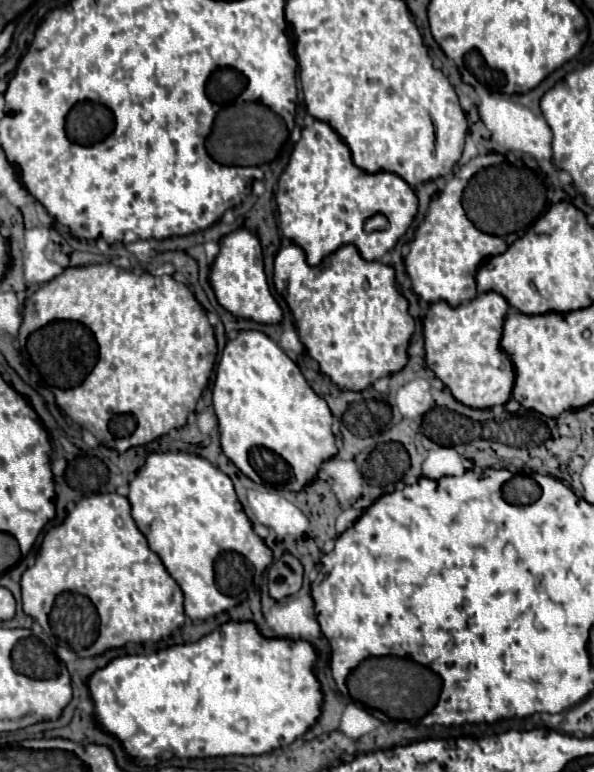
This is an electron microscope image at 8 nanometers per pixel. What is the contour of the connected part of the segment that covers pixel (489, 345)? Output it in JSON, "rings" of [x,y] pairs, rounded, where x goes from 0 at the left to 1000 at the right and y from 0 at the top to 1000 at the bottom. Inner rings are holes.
{"rings":[[[825,377],[771,398],[758,398],[751,390],[727,392],[710,416],[717,473],[761,506],[764,517],[788,527],[822,530],[848,525],[859,517],[865,478],[855,460],[842,452],[845,421],[855,400],[855,390]]]}

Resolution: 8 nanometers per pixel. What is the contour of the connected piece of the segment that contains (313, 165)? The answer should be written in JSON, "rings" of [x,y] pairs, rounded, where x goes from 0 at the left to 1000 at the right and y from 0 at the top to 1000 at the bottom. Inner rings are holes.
{"rings":[[[529,157],[508,167],[508,177],[471,227],[465,266],[475,304],[512,323],[519,343],[535,343],[576,317],[596,317],[616,338],[640,335],[684,302],[704,273],[704,258],[677,229],[657,222],[616,224],[599,216],[582,185],[542,157]],[[633,276],[653,284],[653,294],[616,302],[613,286]]]}

